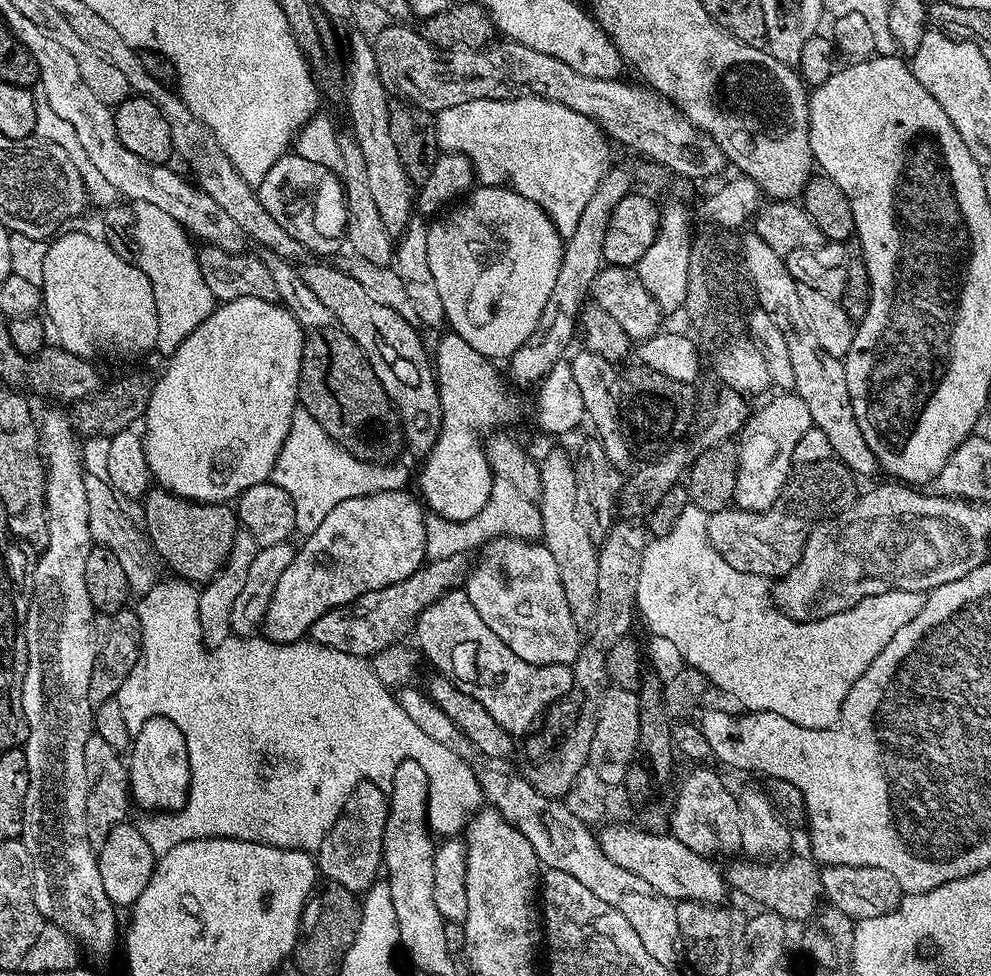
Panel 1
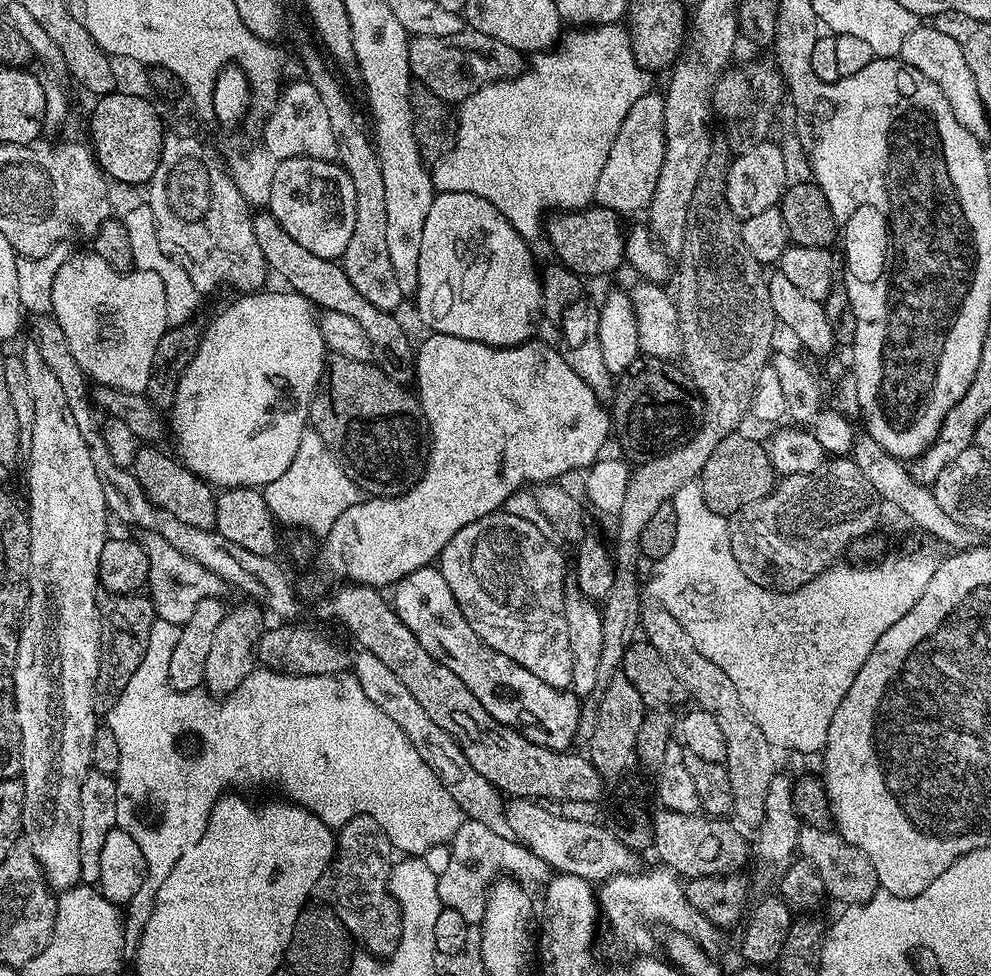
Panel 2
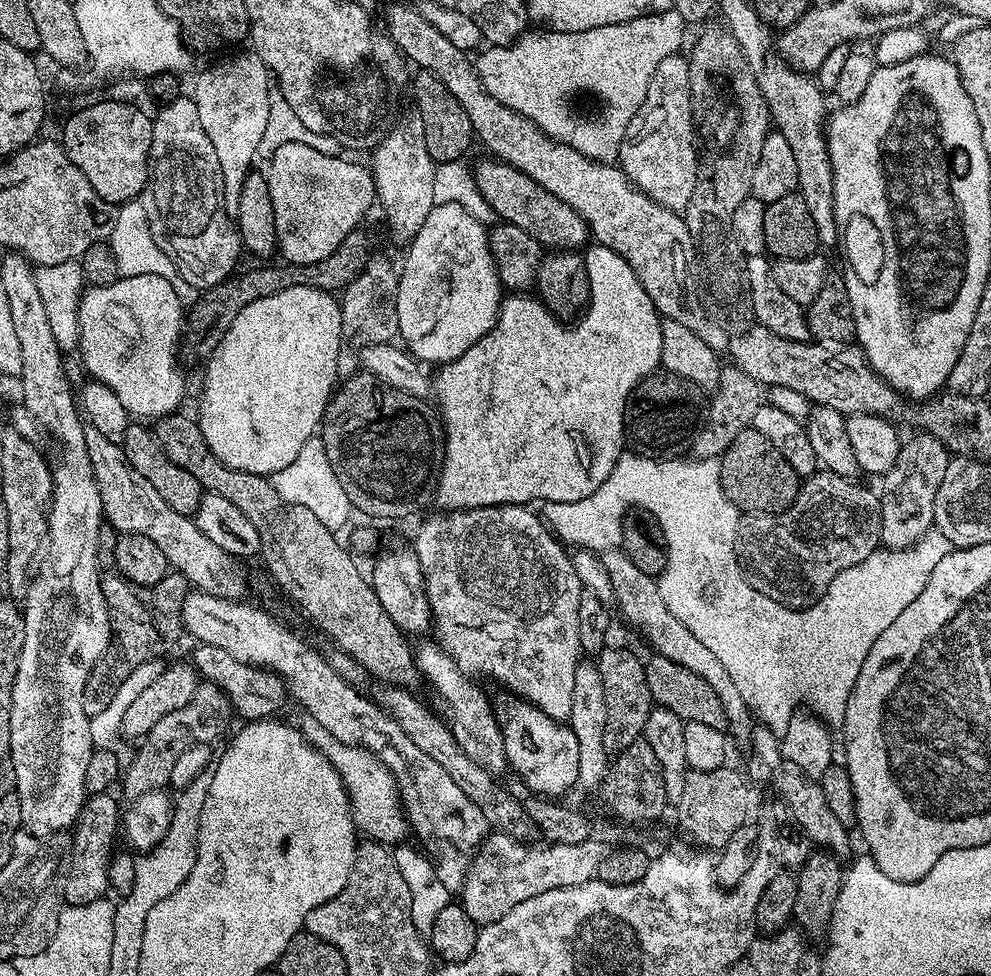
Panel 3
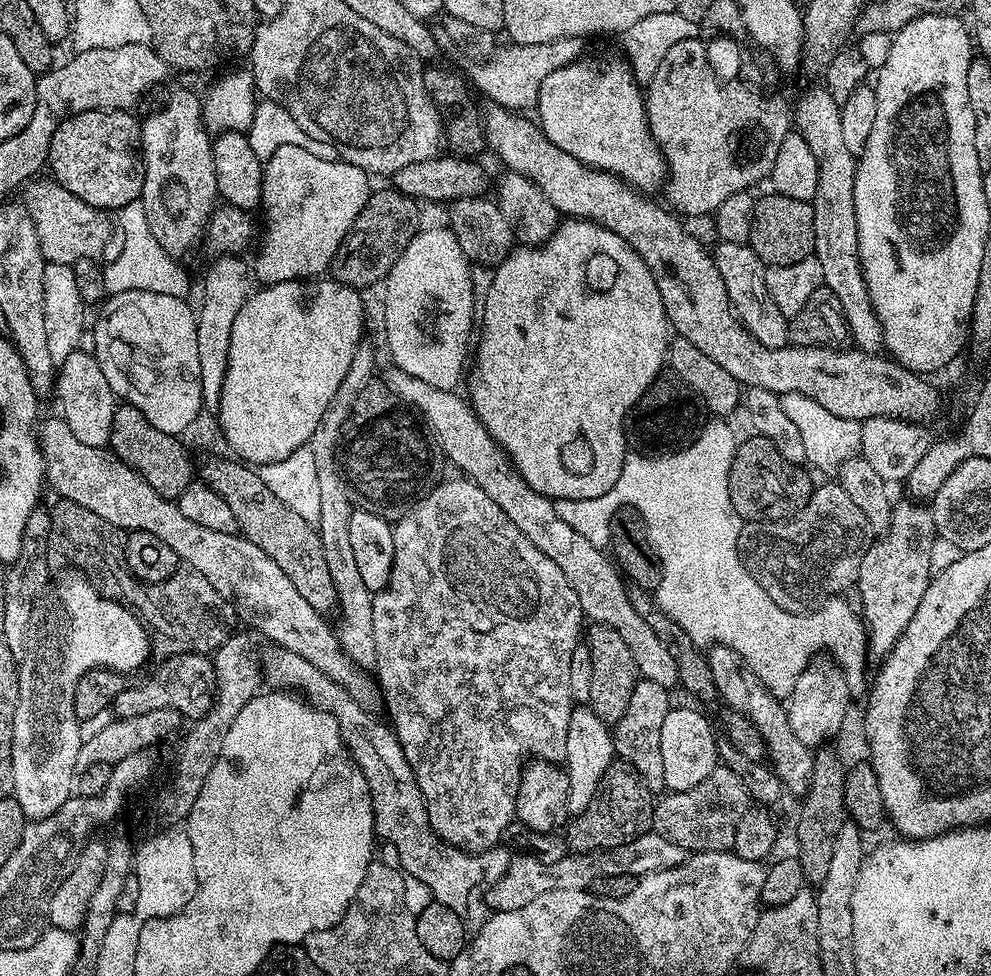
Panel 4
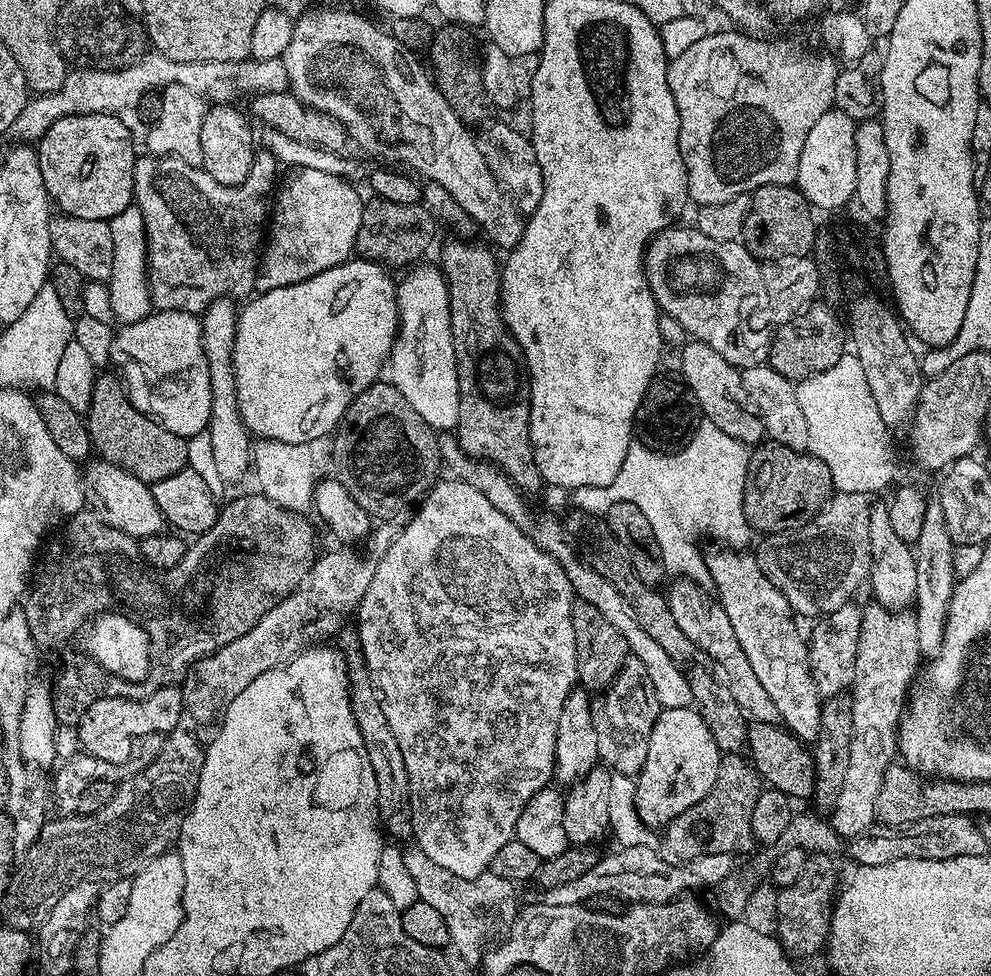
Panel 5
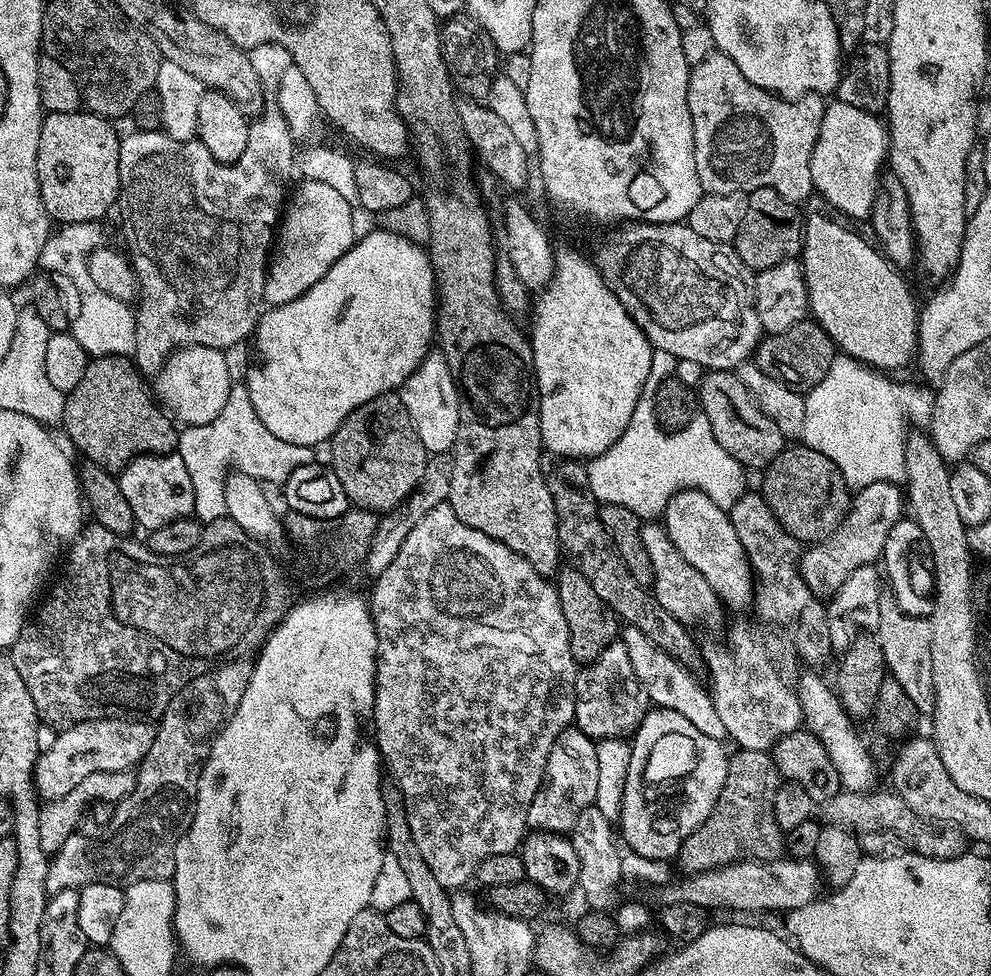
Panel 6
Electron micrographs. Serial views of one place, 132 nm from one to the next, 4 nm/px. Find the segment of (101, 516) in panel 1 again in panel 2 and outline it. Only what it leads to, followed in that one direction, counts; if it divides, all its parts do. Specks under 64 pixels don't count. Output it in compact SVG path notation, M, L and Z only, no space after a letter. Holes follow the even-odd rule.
M145 535L142 543L150 558L146 592L156 608L157 617L171 624L183 626L198 610L198 602L209 599L215 593L212 591L218 587L216 575L198 562L194 562L194 558L186 558L186 554L174 550L174 546L170 546L160 536Z

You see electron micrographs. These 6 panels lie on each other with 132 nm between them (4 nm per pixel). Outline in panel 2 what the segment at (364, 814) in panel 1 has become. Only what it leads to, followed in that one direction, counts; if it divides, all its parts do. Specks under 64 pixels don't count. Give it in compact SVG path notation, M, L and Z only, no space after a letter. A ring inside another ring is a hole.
M355 816L336 832L336 855L332 857L332 863L324 871L322 878L318 878L314 889L315 899L320 899L317 901L321 905L335 912L338 919L344 923L349 936L359 943L361 940L368 947L365 949L371 950L380 958L391 957L391 952L397 951L400 942L400 906L393 901L388 891L393 863L394 847L386 838L382 826L378 826L378 822L374 822L374 818L369 816Z

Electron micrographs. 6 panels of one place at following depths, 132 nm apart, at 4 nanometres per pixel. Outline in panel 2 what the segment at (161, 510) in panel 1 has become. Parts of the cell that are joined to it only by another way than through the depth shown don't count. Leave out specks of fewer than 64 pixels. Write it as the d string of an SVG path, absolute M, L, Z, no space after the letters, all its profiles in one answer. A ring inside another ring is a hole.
M140 446L130 471L136 475L136 480L142 486L144 493L148 495L149 502L174 514L174 518L190 526L215 529L217 493L213 485L198 474L194 474L179 459L171 460L160 446Z

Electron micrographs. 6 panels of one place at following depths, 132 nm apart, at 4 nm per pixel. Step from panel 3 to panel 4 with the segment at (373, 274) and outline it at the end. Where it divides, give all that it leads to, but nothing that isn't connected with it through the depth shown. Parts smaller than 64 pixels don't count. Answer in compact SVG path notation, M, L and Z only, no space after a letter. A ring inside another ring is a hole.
M362 342L354 354L354 362L350 362L350 370L346 370L346 378L342 378L342 386L334 390L334 398L330 398L330 406L322 413L318 426L314 426L314 434L309 438L307 447L314 453L314 463L318 473L319 496L322 514L318 521L318 531L322 550L326 554L326 566L330 570L330 578L336 591L336 608L340 612L340 621L335 621L334 629L341 649L352 659L357 668L372 670L376 666L374 654L374 614L372 613L372 597L370 590L362 582L358 574L358 565L354 562L354 549L350 546L350 514L354 510L348 485L344 482L344 474L338 459L342 448L344 429L348 427L348 419L352 417L354 402L358 402L362 390L373 383L372 371L376 368L376 360L372 357L372 348L368 342Z

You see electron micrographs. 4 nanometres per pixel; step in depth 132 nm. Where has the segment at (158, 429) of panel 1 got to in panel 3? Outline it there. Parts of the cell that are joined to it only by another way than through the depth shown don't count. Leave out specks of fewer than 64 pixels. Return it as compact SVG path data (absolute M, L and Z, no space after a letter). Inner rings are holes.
M290 286L278 294L270 294L250 302L250 306L246 306L242 310L242 314L238 314L238 318L234 318L234 322L230 322L230 330L226 330L226 334L220 339L218 346L203 365L203 368L205 367L204 389L200 392L198 423L202 430L202 438L206 438L206 446L210 446L210 450L214 450L214 454L226 466L230 466L234 470L246 470L250 474L270 478L278 470L290 466L290 462L294 462L294 458L298 458L302 446L306 446L309 438L317 435L324 419L324 411L328 408L328 401L331 400L333 391L337 387L336 367L340 364L340 344L342 345L343 334L340 301L331 292L314 290L310 286Z

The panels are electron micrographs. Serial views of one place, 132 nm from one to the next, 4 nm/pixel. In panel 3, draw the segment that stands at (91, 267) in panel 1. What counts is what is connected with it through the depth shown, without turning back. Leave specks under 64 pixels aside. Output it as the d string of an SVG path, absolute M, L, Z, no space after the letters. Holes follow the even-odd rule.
M158 274L121 276L106 286L88 286L78 306L78 357L88 376L108 386L132 418L171 416L184 400L185 369L178 353L185 323L185 305Z

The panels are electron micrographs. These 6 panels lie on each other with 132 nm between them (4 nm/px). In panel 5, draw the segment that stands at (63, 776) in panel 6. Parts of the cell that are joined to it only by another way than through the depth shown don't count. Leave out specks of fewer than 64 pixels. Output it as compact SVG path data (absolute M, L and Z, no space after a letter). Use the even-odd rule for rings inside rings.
M179 687L160 688L149 696L128 699L108 697L95 701L80 720L79 747L106 762L126 762L134 755L140 739L146 734L167 734L176 729L184 716L184 693Z

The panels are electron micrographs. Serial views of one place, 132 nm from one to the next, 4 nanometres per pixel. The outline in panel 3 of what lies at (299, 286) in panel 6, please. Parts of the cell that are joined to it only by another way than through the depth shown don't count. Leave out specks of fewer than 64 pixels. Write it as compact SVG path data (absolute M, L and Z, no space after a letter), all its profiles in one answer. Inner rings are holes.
M286 142L273 150L266 175L274 206L276 247L287 263L309 264L330 258L348 235L361 227L360 219L377 203L371 171L344 159L302 142Z

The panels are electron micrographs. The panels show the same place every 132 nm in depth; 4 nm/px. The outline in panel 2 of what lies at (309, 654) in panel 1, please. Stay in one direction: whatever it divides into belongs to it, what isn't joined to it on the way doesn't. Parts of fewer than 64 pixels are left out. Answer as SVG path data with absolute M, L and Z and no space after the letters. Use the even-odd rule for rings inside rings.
M157 619L155 626L150 630L150 642L146 646L146 654L142 658L142 662L139 663L133 677L126 684L122 698L118 698L118 702L114 703L114 708L106 715L106 727L112 731L114 739L118 741L118 751L122 757L122 762L118 762L118 770L114 777L118 790L116 827L126 834L130 834L130 838L134 838L136 848L142 850L142 854L146 858L146 870L148 871L144 875L144 885L138 890L138 894L134 894L134 898L130 898L130 902L126 906L126 915L124 916L125 945L135 946L139 944L142 930L146 926L146 922L150 922L150 914L154 910L154 902L162 882L166 882L170 870L174 870L174 862L178 862L178 858L182 858L182 854L186 854L186 850L190 850L190 846L194 846L198 842L198 838L202 838L212 813L212 807L216 805L221 796L231 789L228 788L231 784L236 787L233 788L236 790L248 790L244 788L250 787L251 784L273 784L274 787L281 788L285 792L281 793L291 803L298 804L301 808L309 808L313 814L322 818L322 822L326 822L333 830L338 830L355 816L374 818L374 822L378 822L378 826L382 826L386 838L393 844L395 851L400 854L423 857L428 854L424 852L430 851L435 844L444 846L451 842L458 826L466 819L464 813L460 811L458 803L454 802L454 798L444 788L435 769L424 761L421 754L418 754L414 746L411 745L410 738L403 733L402 729L398 728L398 724L393 719L382 714L382 710L378 710L378 706L374 706L374 702L370 702L370 698L366 698L366 693L362 690L362 686L354 674L292 676L289 672L273 672L271 668L260 666L250 673L229 696L220 699L213 698L204 690L177 692L168 682L168 671L170 670L170 654L174 654L174 642L178 642L180 630L181 625L179 624L171 624L165 620ZM188 735L196 736L197 742L200 743L200 749L197 750L196 756L183 756L180 753L180 736ZM147 800L156 807L156 812L160 815L160 821L153 828L148 824L143 824L136 817L136 811L139 810L140 804L146 803Z

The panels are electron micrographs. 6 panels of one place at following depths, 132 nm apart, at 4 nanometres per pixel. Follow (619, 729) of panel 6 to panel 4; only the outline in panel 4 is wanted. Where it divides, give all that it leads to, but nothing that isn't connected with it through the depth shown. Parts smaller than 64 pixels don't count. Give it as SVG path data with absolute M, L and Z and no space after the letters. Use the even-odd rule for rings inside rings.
M639 679L634 686L634 694L630 694L630 703L626 706L626 714L612 728L612 744L616 748L616 756L627 764L633 772L640 775L649 789L664 788L664 771L662 770L662 722L666 722L666 714L670 707L669 689L658 686L658 682Z

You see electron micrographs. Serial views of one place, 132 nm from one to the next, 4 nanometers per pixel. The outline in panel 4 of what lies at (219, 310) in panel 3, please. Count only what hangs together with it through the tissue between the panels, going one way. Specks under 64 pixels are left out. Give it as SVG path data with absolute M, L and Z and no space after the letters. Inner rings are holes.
M385 186L381 192L373 191L358 214L354 226L350 226L342 246L338 246L338 254L334 254L330 269L331 279L357 290L372 288L376 283L377 287L387 280L402 250L406 250L416 233L421 231L420 208L417 201L404 196L391 186Z

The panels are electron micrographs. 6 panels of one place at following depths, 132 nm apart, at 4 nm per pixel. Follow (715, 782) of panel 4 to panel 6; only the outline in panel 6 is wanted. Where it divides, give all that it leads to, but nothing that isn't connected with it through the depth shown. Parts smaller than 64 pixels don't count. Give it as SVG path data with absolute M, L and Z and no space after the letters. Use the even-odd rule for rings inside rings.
M733 751L728 758L726 782L710 818L680 848L678 863L681 873L694 877L700 872L736 864L739 860L771 862L779 860L786 852L786 834L774 818L774 794L782 783L780 771L768 752Z

